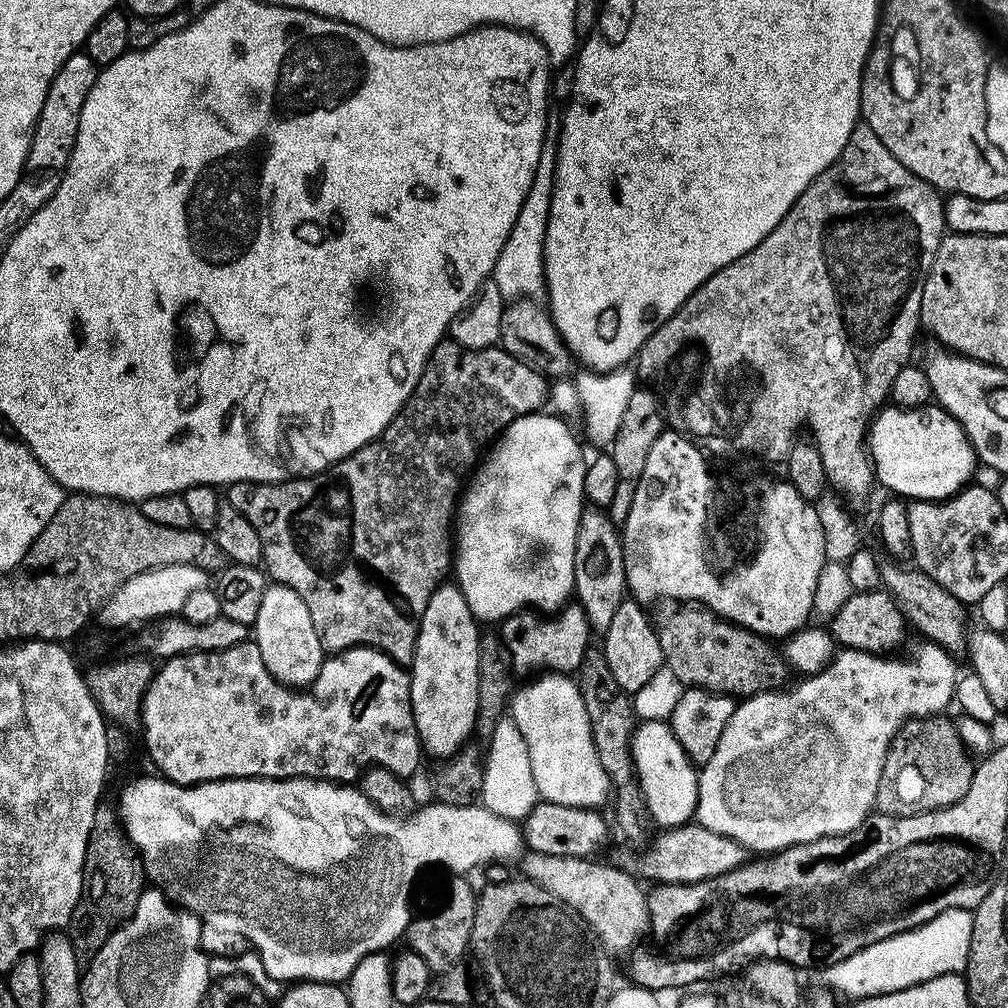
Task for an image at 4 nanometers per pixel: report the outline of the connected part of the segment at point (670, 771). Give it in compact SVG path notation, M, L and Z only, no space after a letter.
M645 720L637 723L632 730L632 764L636 768L636 782L644 795L644 807L648 809L651 823L660 824L661 829L679 828L696 815L698 798L698 768L684 753L678 738L674 738L671 723L663 720Z

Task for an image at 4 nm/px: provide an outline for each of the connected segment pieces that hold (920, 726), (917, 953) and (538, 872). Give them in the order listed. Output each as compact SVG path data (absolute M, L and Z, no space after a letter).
M937 714L909 720L892 739L875 802L875 807L883 815L914 816L917 812L949 808L970 790L973 757L959 736L957 725L944 718Z
M951 908L909 932L894 934L874 946L866 946L850 958L831 965L823 973L824 980L849 992L852 998L885 996L901 992L939 976L960 974L967 969L970 934L972 933L972 912L967 908Z
M533 851L527 855L520 864L524 871L521 873L579 914L613 957L631 953L645 939L650 928L648 900L645 889L640 889L641 881L631 871L623 872L612 864L599 864L599 859L587 856L551 856Z

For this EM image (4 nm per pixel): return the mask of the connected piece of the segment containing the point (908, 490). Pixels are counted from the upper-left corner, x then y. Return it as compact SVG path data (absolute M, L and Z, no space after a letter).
M885 406L876 413L866 437L866 447L868 450L868 455L871 459L872 466L874 469L875 479L884 488L889 488L889 493L895 494L900 498L907 498L909 501L914 500L946 500L950 496L955 496L957 492L961 491L969 483L968 480L973 479L974 473L978 468L978 461L976 458L976 451L972 449L972 443L968 440L968 435L960 428L957 424L956 419L950 415L949 412L944 411L943 408L939 406L925 406L922 408L898 408L895 406Z

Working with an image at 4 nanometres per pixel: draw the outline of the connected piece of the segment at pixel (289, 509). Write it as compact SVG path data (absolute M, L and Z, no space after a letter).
M445 338L430 354L424 367L424 373L412 391L408 403L400 409L392 421L384 427L384 433L377 436L371 444L363 444L349 456L338 461L330 468L317 472L314 476L302 476L295 480L281 480L278 484L229 484L226 488L226 498L258 530L258 538L264 543L263 567L267 575L275 583L284 584L306 602L306 610L310 610L310 618L314 622L314 630L318 630L320 641L325 653L339 654L348 648L377 648L384 652L398 665L411 665L416 653L417 621L412 620L388 596L421 596L427 598L434 594L434 590L445 583L447 574L454 564L454 513L458 508L458 497L469 479L470 473L477 467L482 453L495 441L500 433L508 427L511 420L518 416L530 416L545 407L550 396L550 384L543 372L530 367L525 360L519 360L509 354L502 347L470 350L466 346L456 344L451 338Z

